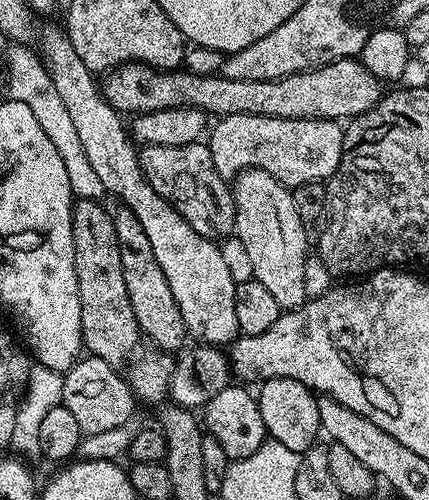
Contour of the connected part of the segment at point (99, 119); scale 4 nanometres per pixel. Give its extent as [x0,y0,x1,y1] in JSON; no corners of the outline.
[39,24,239,347]

